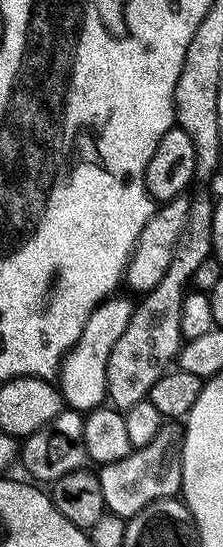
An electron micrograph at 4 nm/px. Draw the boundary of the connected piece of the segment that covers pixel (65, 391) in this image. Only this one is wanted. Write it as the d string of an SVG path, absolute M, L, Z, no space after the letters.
M117 298L106 299L95 309L95 313L91 313L91 321L87 321L83 337L79 337L79 341L61 361L59 390L68 410L88 413L106 406L109 397L107 365L111 365L111 353L115 345L119 345L123 333L127 333L127 325L131 325L135 306L134 300Z

